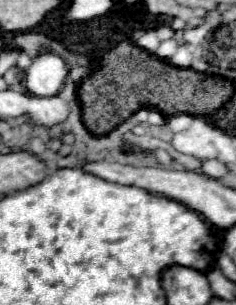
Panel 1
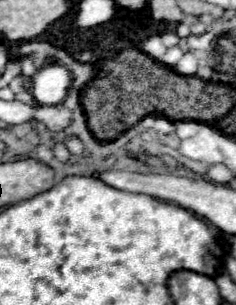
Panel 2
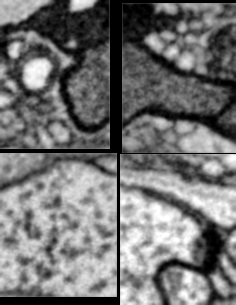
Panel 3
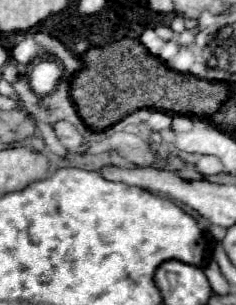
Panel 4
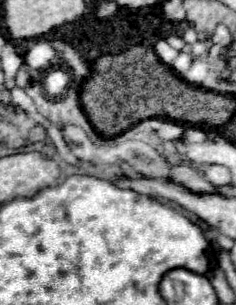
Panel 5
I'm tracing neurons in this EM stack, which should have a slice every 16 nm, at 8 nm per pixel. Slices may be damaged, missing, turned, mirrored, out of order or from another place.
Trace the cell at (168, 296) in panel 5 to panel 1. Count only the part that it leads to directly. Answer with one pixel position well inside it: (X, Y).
(188, 291)

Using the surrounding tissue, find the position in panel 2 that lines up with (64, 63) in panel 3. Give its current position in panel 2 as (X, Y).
(78, 75)

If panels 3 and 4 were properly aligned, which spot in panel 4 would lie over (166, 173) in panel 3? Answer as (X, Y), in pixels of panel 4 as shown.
(164, 172)

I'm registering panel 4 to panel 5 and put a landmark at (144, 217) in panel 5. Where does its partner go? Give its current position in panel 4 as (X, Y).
(135, 208)

